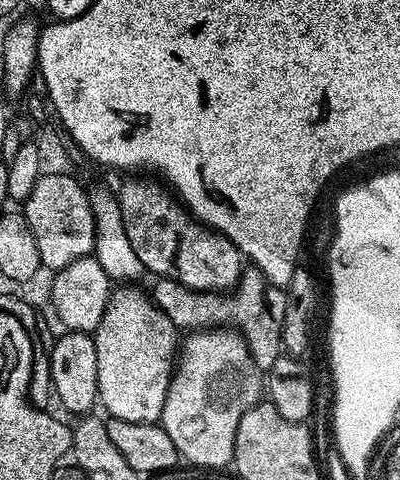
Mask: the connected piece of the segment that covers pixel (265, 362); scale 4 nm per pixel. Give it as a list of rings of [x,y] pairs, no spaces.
[[[246,266],[232,293],[192,291],[183,284],[176,283],[174,279],[158,278],[154,283],[157,284],[154,285],[153,291],[151,290],[153,302],[159,310],[167,313],[174,327],[182,332],[192,333],[228,325],[241,332],[255,365],[262,369],[273,366],[276,359],[283,355],[281,330],[286,314],[286,292],[280,287],[271,285],[271,281],[263,277],[258,267]]]

